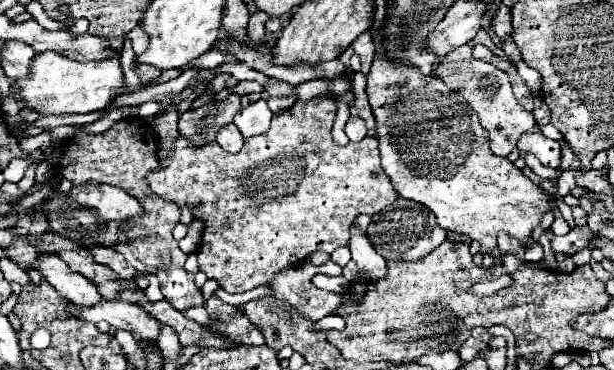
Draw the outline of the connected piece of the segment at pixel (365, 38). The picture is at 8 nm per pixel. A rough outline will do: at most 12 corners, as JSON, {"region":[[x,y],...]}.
{"region":[[371,31],[361,33],[351,47],[361,57],[361,73],[371,67],[373,41]]}

